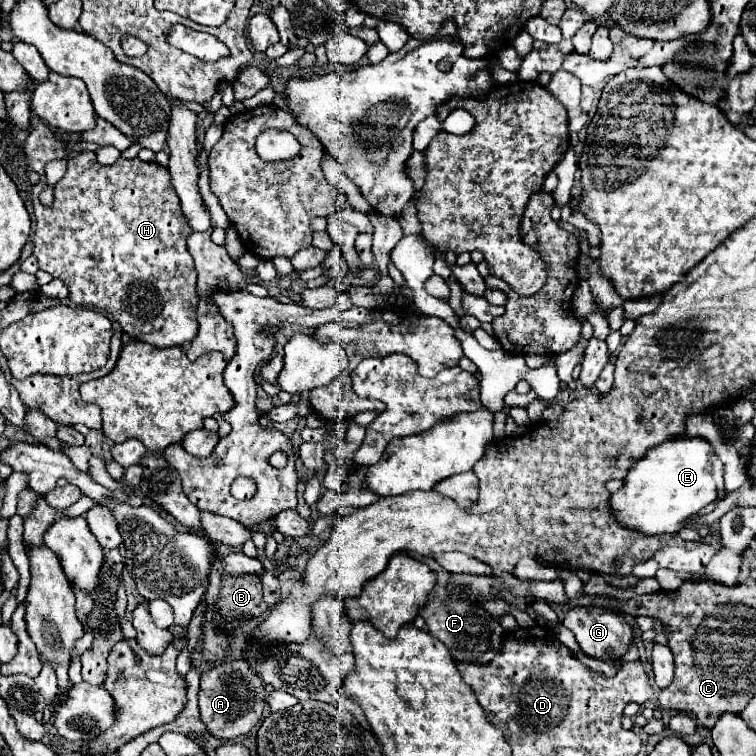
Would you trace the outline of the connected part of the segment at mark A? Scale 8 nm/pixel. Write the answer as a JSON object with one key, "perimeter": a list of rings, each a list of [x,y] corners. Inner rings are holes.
{"perimeter":[[[232,659],[222,665],[212,667],[200,677],[200,719],[206,725],[206,731],[216,739],[236,739],[248,735],[252,727],[258,725],[266,707],[266,685],[254,675],[246,661]]]}

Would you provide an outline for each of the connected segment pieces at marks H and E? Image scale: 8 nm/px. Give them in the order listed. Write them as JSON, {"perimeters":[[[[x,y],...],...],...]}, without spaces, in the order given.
{"perimeters":[[[[32,111],[32,117],[30,117],[30,135],[26,137],[24,145],[22,145],[22,151],[26,155],[26,163],[40,175],[40,181],[36,185],[32,185],[32,205],[34,205],[34,217],[36,217],[36,229],[34,229],[34,257],[38,259],[38,267],[50,275],[54,275],[56,279],[64,281],[68,285],[68,291],[70,291],[70,299],[78,305],[92,305],[92,307],[98,307],[98,309],[104,309],[108,315],[112,315],[120,325],[122,325],[122,331],[128,333],[132,339],[136,341],[144,341],[144,343],[150,343],[150,345],[156,345],[160,349],[164,347],[184,347],[188,343],[192,343],[192,339],[196,337],[196,269],[194,269],[194,261],[192,261],[192,255],[188,253],[186,249],[186,237],[192,233],[192,227],[188,225],[188,221],[184,219],[182,215],[182,207],[180,207],[180,199],[170,183],[170,175],[168,175],[168,169],[166,167],[160,167],[156,163],[146,163],[146,161],[140,161],[138,157],[134,159],[118,159],[114,165],[100,165],[96,161],[96,153],[92,151],[82,151],[78,155],[74,155],[74,159],[78,161],[78,167],[68,167],[66,169],[66,175],[56,183],[54,187],[54,205],[52,207],[44,207],[40,205],[38,201],[38,193],[42,191],[42,187],[46,185],[46,179],[44,179],[44,165],[48,161],[54,161],[54,159],[72,159],[72,157],[66,157],[66,147],[68,143],[60,141],[40,119],[38,115]]],[[[702,437],[664,441],[644,453],[624,477],[624,487],[610,495],[610,513],[616,523],[644,535],[678,533],[694,515],[708,513],[726,495],[724,463]]]]}

